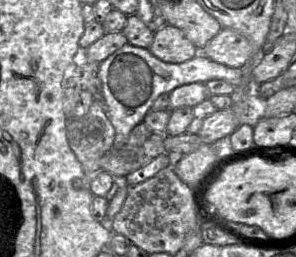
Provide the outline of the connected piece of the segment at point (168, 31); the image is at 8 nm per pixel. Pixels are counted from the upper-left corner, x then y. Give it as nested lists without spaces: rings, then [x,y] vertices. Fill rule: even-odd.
[[[165,24],[154,33],[149,50],[167,63],[182,63],[200,52],[182,30],[169,24]]]

